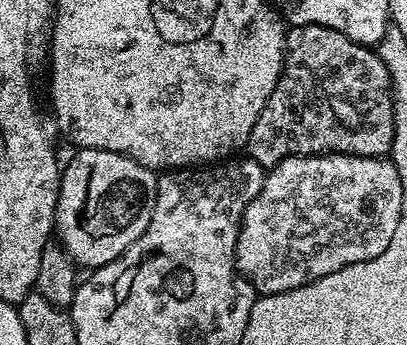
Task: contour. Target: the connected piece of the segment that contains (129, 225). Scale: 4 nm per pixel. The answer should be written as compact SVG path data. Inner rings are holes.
M97 148L74 152L59 175L54 233L76 267L104 266L121 256L149 228L159 179L156 171L124 154Z

